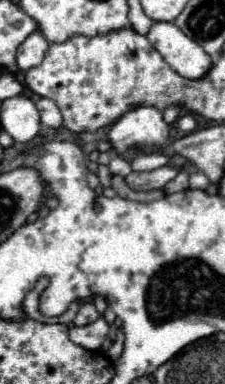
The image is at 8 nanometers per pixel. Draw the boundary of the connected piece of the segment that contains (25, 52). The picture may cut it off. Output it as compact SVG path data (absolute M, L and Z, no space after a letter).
M34 32L30 34L20 46L18 46L18 52L16 52L16 64L20 70L30 70L34 66L38 66L48 50L50 42L40 34L40 32Z

